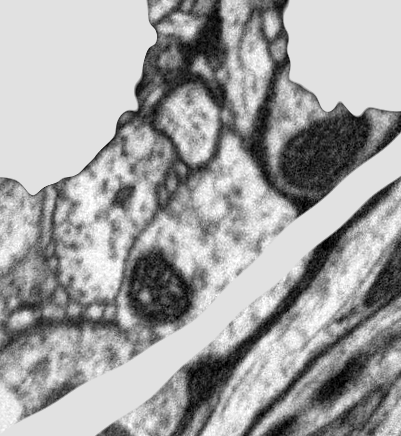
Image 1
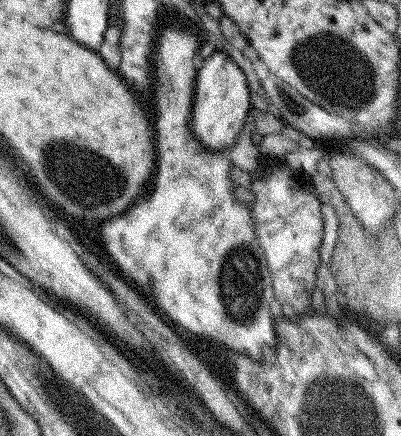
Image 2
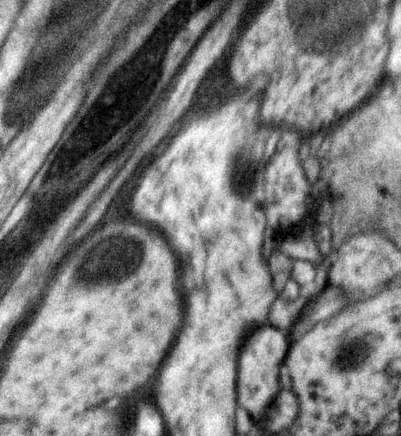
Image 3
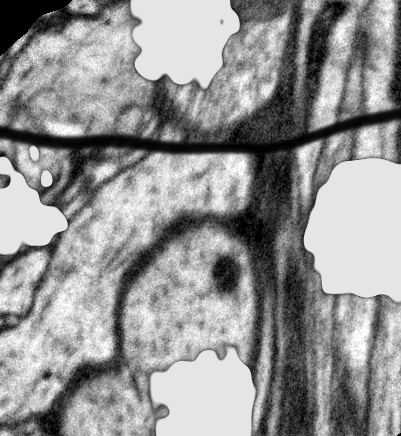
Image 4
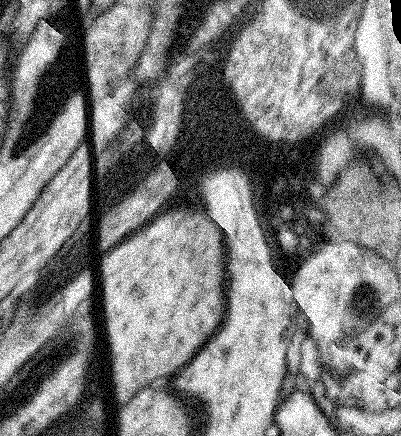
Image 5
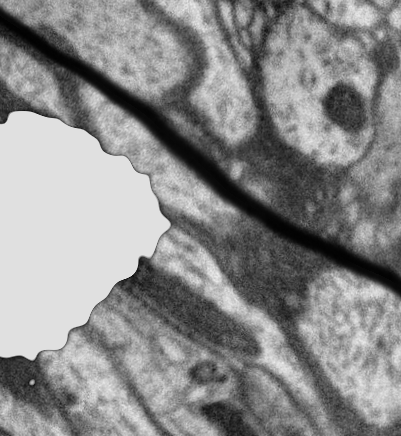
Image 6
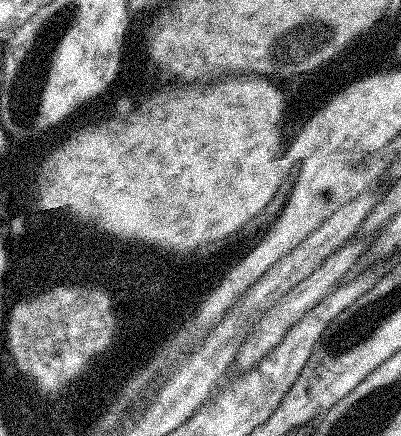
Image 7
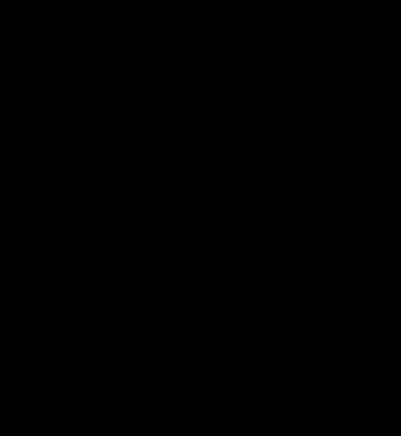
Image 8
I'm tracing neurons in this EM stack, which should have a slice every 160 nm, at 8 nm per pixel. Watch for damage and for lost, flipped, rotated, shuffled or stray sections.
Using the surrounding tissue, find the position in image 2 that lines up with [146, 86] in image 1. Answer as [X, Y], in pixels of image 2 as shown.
[240, 104]

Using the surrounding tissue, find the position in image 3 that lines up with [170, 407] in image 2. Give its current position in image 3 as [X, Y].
[150, 33]

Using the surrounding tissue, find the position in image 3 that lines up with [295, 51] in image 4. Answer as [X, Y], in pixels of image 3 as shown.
[258, 25]

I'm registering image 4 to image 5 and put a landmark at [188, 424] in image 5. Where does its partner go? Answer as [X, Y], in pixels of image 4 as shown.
[72, 357]

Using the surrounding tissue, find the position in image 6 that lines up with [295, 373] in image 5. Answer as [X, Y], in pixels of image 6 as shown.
[257, 72]

